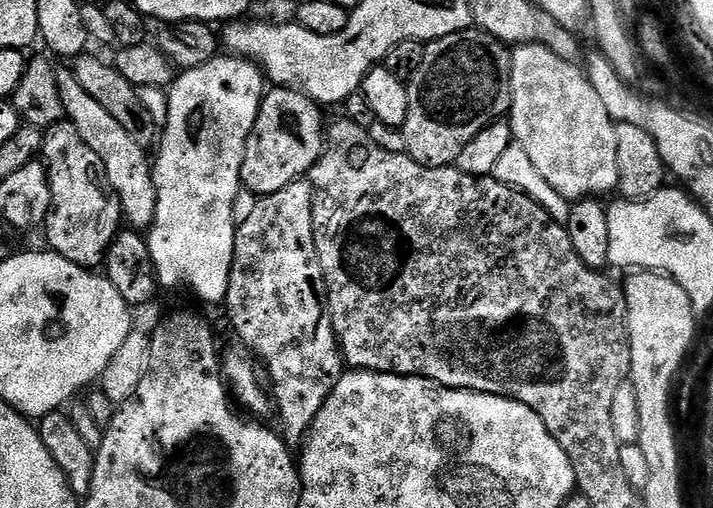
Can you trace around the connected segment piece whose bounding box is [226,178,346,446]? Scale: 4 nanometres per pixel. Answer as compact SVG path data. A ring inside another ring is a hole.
M307 179L295 180L274 194L259 197L250 218L238 225L227 308L228 320L232 323L237 338L241 340L237 341L266 369L267 379L271 381L270 396L274 401L274 412L275 415L280 415L278 428L285 444L303 445L308 431L312 429L314 418L318 418L318 410L322 410L326 398L330 398L330 390L338 386L340 377L346 371L328 309L324 271L318 262L314 246L312 185Z

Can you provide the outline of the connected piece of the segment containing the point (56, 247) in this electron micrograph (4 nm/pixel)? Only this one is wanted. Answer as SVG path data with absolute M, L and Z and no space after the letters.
M67 118L43 129L43 134L44 145L40 156L48 169L50 186L50 208L42 225L42 233L48 239L47 247L80 268L99 269L108 247L122 231L120 199L108 187L102 162L94 150L82 142L82 134L74 130Z

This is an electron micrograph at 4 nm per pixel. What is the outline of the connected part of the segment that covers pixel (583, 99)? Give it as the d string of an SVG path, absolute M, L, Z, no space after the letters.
M521 44L513 47L510 52L510 108L512 104L510 123L515 143L520 144L522 150L526 150L526 154L530 154L530 162L534 162L538 174L542 174L542 178L546 178L546 182L550 182L550 186L554 186L554 190L558 190L558 194L562 194L564 199L569 202L585 198L604 198L607 192L615 193L620 187L618 160L616 158L616 124L610 118L610 114L606 114L606 106L602 106L602 98L598 98L598 90L594 90L594 86L588 80L587 75L581 69L579 72L575 68L576 66L573 61L563 60L545 44Z

